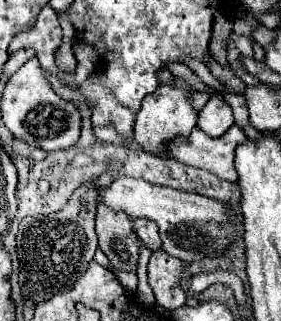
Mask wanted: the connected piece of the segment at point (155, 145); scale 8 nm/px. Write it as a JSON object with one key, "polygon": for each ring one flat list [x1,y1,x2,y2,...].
{"polygon":[[174,77,170,87,160,83,156,87,156,91,146,95,142,101,142,107,140,107,140,111,136,115,136,123,134,123,134,141,144,151,162,157,164,145,172,137,188,137,190,131,196,127,196,119,198,119,198,111,192,105,192,93,196,93,196,87,190,81,180,79,180,77]]}

